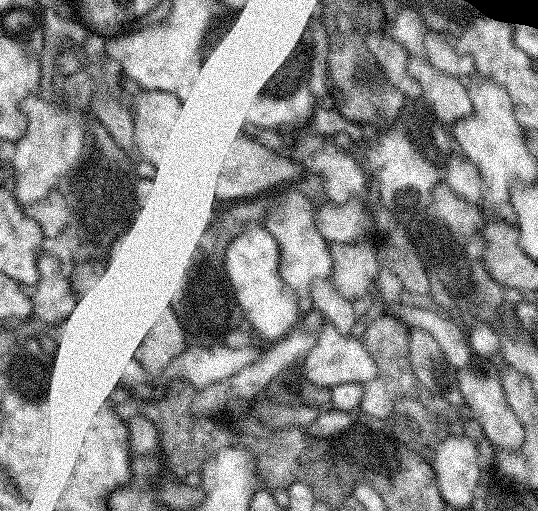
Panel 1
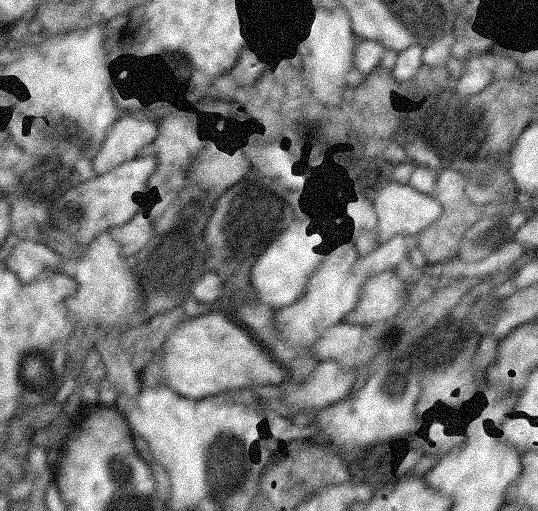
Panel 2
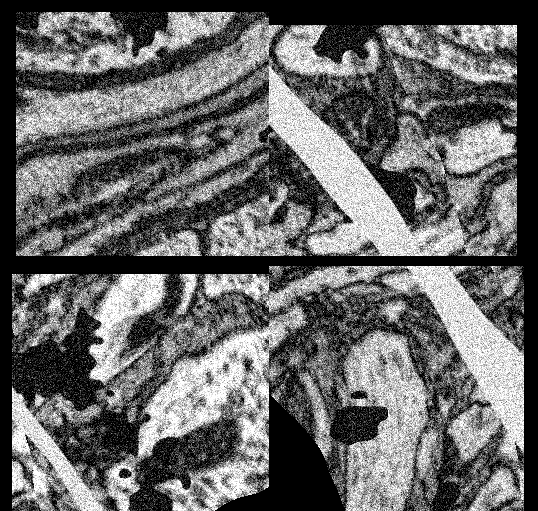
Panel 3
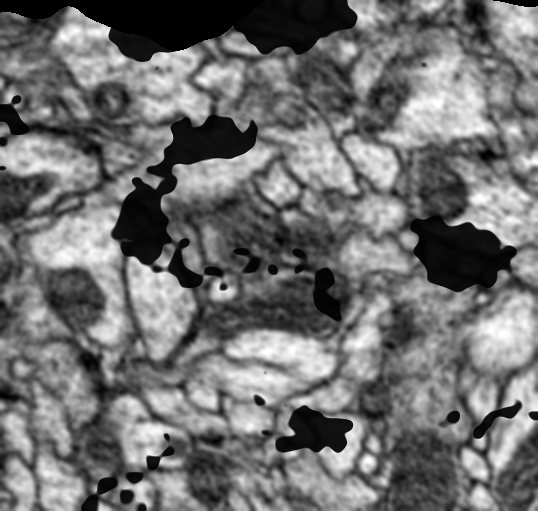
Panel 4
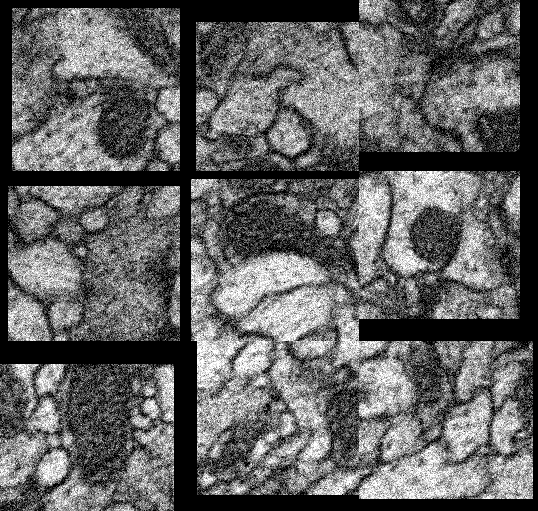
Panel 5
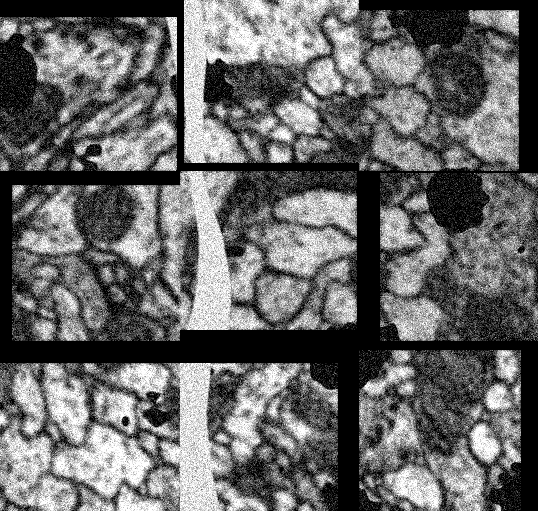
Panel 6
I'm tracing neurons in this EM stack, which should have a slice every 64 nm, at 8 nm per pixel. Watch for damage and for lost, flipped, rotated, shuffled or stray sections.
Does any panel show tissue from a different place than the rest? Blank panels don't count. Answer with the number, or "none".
3

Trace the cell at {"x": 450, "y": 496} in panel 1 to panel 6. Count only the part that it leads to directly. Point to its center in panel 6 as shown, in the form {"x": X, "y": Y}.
{"x": 420, "y": 487}

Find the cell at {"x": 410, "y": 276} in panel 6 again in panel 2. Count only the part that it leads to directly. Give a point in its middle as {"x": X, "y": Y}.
{"x": 282, "y": 162}

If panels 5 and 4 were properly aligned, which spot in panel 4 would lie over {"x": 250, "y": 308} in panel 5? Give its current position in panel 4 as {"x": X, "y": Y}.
{"x": 305, "y": 372}

